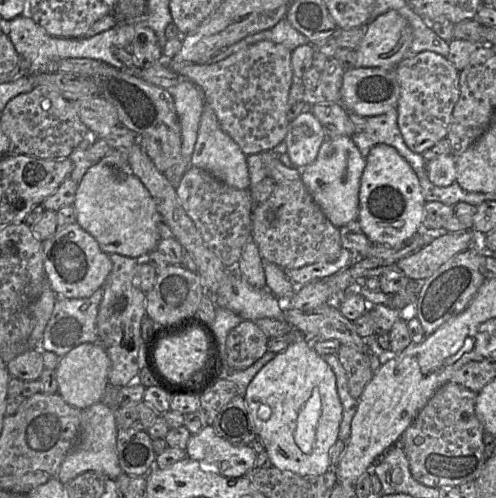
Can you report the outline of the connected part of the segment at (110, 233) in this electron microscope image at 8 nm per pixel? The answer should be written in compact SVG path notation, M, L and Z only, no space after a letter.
M92 164L81 179L74 200L77 223L91 234L101 250L141 261L162 239L157 223L159 212L148 190L128 169Z

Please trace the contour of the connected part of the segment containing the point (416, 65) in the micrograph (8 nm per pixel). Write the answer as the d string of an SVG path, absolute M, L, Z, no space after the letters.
M422 51L403 59L396 66L395 73L400 86L396 106L398 126L408 148L422 154L447 137L452 112L460 95L460 71L446 57L433 51Z

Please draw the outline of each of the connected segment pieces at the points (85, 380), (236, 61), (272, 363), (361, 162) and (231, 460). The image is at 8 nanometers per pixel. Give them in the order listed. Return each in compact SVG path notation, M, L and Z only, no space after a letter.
M99 342L79 344L59 359L56 366L58 393L66 402L82 410L101 402L111 365L110 357Z
M261 40L214 64L176 62L170 59L164 59L164 62L174 72L198 86L203 94L204 103L213 109L222 130L239 145L246 156L249 156L271 151L285 139L289 125L287 103L293 82L291 54L292 51L281 44Z
M299 339L279 352L252 379L244 401L256 434L261 437L272 466L300 476L318 476L331 468L329 451L338 440L343 408L336 376L329 364L313 349L312 342Z
M349 136L326 139L313 163L303 168L301 180L327 219L337 228L357 220L359 189L366 158Z
M212 425L191 435L185 450L188 458L229 478L242 477L253 469L258 455L250 445L236 446L222 438Z

